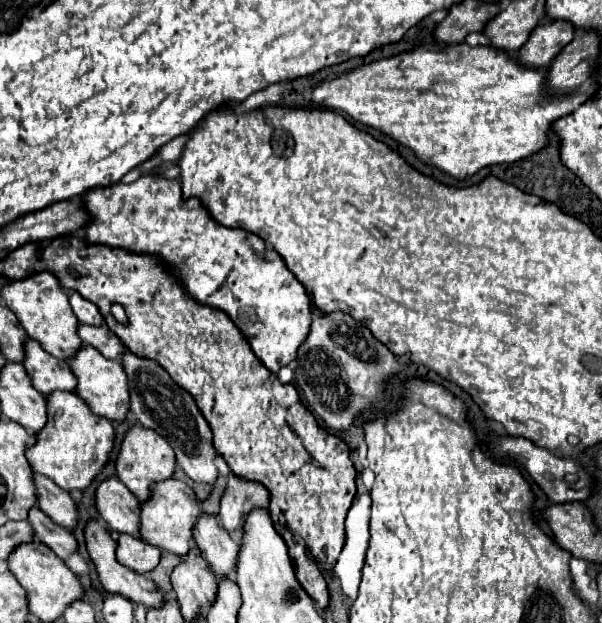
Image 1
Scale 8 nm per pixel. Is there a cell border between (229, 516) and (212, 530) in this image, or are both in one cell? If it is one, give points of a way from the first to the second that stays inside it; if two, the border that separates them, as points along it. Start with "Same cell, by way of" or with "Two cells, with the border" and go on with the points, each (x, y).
Two cells, with the border (218, 517), (220, 523), (224, 526), (224, 529), (227, 529), (228, 533), (231, 533), (232, 539), (234, 539), (234, 541), (239, 542)

